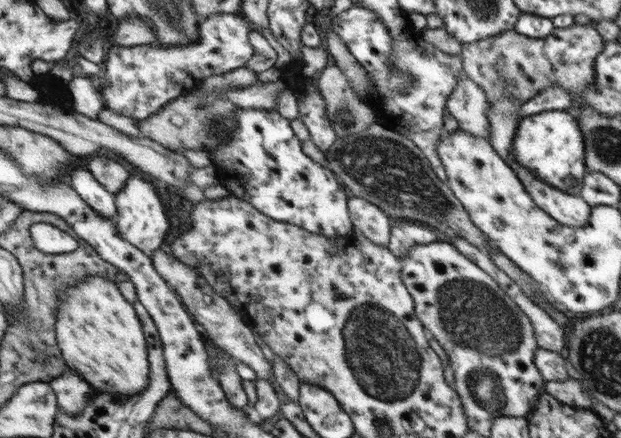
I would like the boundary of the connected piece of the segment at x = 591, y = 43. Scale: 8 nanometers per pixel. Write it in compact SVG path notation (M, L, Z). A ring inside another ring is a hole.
M573 23L567 28L554 27L549 36L540 39L525 36L517 30L489 36L473 44L463 44L459 57L462 60L463 72L483 88L483 92L487 94L488 104L495 104L497 100L505 100L505 98L515 100L515 104L521 104L551 86L561 86L561 88L567 88L567 92L581 96L587 90L587 86L595 84L595 58L603 52L603 46L605 46L605 40L593 24Z

